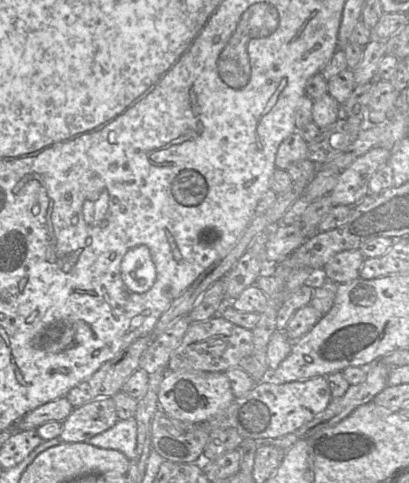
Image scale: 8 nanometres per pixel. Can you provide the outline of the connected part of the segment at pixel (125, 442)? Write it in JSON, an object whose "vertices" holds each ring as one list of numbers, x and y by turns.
{"vertices":[[136,419,118,420,112,428,92,437,86,443,103,449,118,450,132,460,137,447]]}

